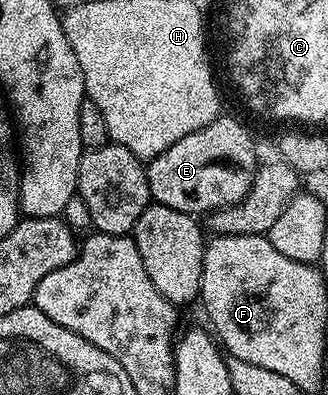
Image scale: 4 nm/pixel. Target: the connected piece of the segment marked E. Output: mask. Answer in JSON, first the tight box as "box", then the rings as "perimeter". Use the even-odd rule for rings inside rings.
{"box":[146,114,258,214],"perimeter":[[[221,114],[214,122],[202,126],[202,130],[178,138],[170,150],[162,150],[162,154],[147,161],[146,167],[155,203],[170,206],[170,210],[207,214],[246,198],[258,171],[256,144],[234,117]]]}

